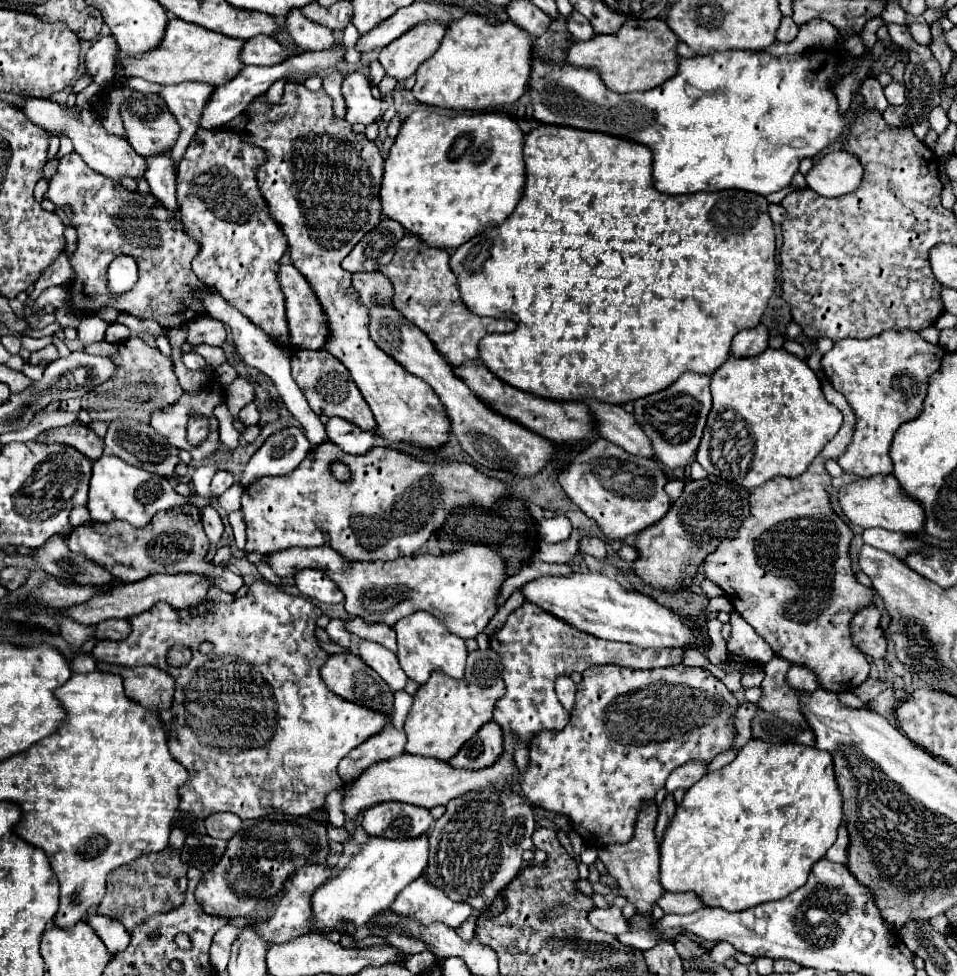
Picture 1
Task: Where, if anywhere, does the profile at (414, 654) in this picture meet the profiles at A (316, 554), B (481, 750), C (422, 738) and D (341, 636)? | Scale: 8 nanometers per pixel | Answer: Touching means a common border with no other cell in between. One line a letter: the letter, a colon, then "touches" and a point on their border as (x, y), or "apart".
A: touches (435, 616)
B: apart
C: touches (447, 673)
D: apart

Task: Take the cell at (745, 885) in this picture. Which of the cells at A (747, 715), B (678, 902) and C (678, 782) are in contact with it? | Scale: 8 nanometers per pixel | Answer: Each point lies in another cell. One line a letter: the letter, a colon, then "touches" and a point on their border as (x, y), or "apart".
A: touches (744, 744)
B: touches (690, 891)
C: touches (697, 781)

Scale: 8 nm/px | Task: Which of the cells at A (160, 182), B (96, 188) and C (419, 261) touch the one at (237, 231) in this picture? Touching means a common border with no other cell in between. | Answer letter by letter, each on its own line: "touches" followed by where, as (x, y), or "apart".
A: touches (175, 193)
B: touches (197, 251)
C: apart

